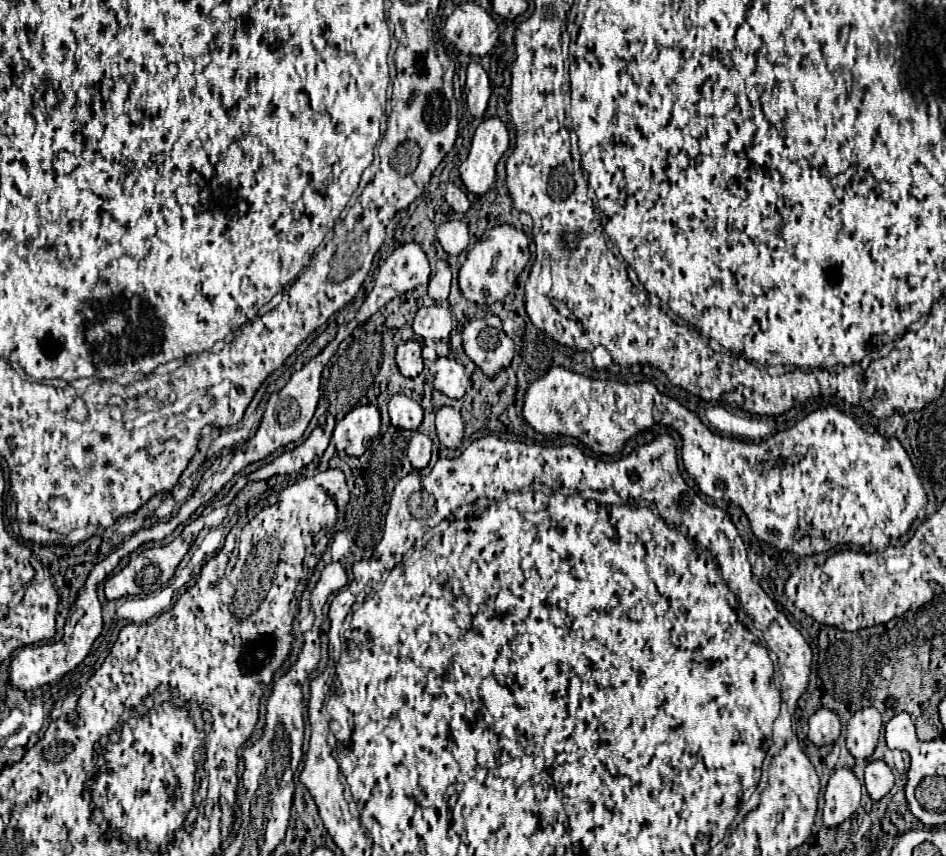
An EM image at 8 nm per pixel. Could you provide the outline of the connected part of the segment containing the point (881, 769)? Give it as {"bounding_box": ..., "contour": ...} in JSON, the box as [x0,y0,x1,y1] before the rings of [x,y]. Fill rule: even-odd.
{"bounding_box":[865,761,893,801],"contour":[[[871,761],[865,767],[865,787],[873,801],[883,799],[893,787],[893,773],[885,761]]]}

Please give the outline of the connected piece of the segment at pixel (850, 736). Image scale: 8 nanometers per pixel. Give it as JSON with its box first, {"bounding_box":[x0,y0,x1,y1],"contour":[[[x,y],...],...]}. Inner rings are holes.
{"bounding_box":[847,707,881,761],"contour":[[[875,707],[857,711],[847,723],[847,749],[857,761],[865,761],[873,755],[877,739],[881,735],[881,715]]]}

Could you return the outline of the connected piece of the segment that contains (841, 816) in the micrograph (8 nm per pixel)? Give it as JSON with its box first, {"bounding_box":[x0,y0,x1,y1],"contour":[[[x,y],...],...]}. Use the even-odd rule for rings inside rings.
{"bounding_box":[823,767,861,829],"contour":[[[849,767],[837,769],[827,783],[825,789],[825,809],[823,809],[823,825],[833,829],[839,827],[845,819],[849,819],[861,801],[861,783],[853,775]]]}

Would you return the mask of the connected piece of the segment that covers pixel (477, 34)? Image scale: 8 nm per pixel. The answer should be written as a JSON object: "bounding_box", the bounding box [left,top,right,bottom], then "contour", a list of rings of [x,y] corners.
{"bounding_box":[445,1,497,57],"contour":[[[475,1],[461,3],[445,21],[445,39],[465,55],[485,57],[497,37],[495,21]]]}

